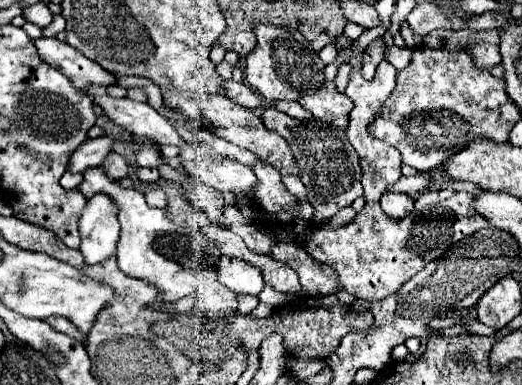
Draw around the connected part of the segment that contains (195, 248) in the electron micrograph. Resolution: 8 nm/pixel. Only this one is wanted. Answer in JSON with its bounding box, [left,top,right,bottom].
[77,167,237,319]

